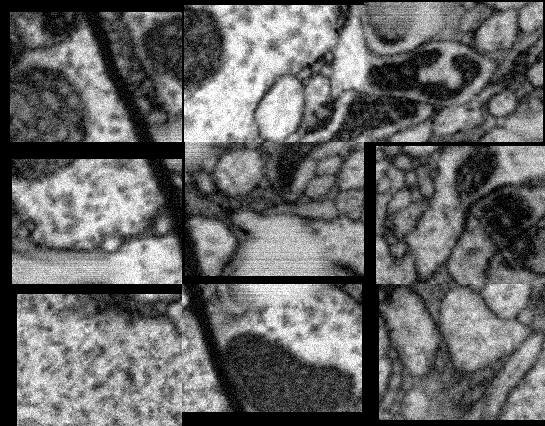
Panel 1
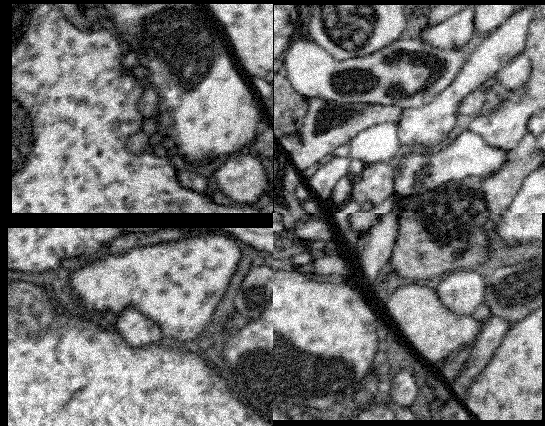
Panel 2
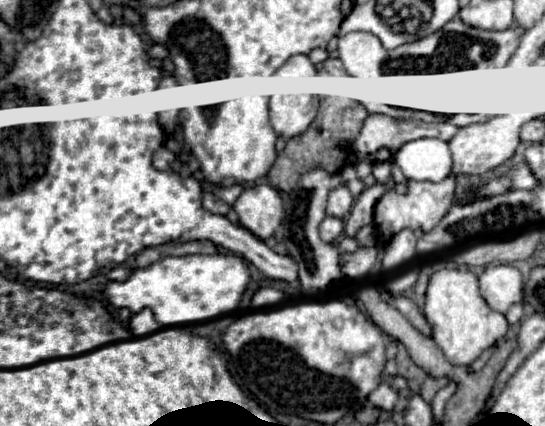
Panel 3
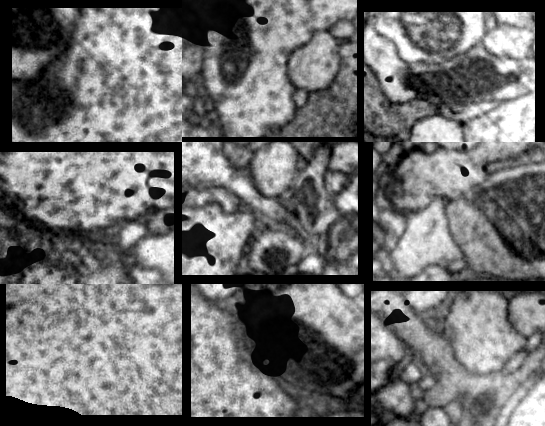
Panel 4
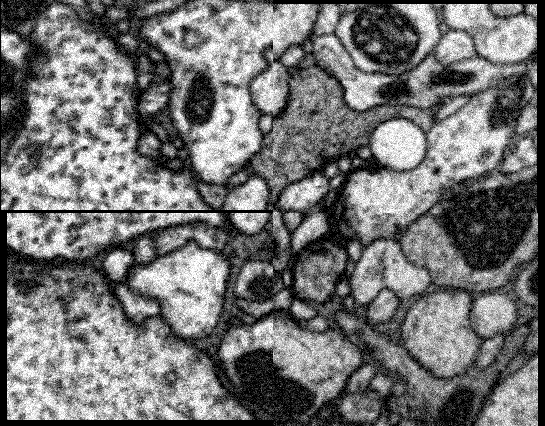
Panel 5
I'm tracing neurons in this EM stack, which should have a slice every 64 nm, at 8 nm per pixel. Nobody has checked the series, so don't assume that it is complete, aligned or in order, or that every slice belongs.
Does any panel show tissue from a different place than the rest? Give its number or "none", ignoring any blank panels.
none

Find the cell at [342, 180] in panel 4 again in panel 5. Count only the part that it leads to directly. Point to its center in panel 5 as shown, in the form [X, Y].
[294, 217]

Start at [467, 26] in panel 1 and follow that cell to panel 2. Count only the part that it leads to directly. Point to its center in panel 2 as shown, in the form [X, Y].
[440, 13]

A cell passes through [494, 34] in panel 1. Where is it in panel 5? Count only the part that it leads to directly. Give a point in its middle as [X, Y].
[455, 45]

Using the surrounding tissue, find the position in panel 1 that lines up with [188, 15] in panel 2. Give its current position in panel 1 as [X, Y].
[198, 23]

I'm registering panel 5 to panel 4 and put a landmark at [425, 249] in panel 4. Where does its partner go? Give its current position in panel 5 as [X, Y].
[380, 269]

